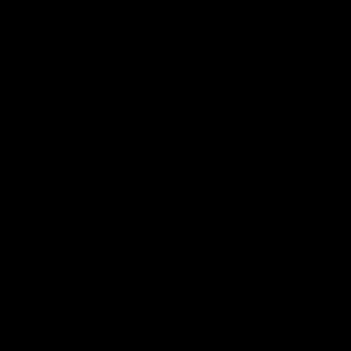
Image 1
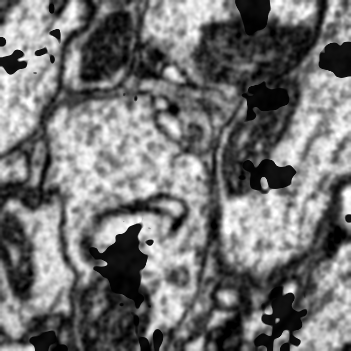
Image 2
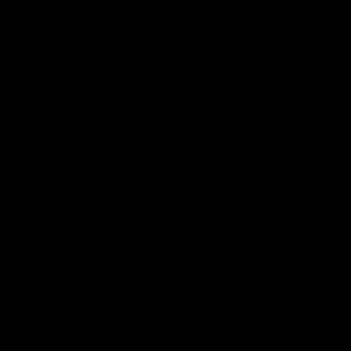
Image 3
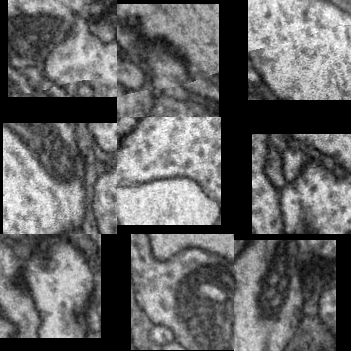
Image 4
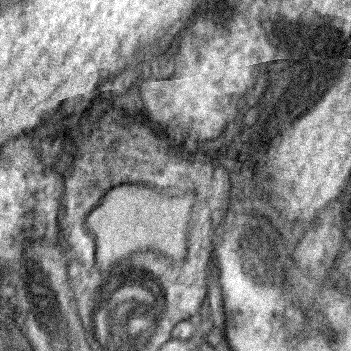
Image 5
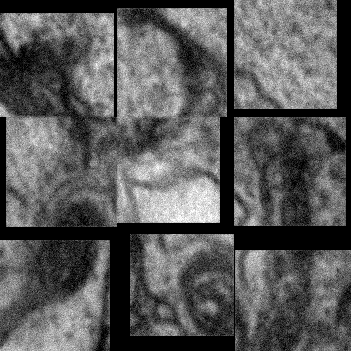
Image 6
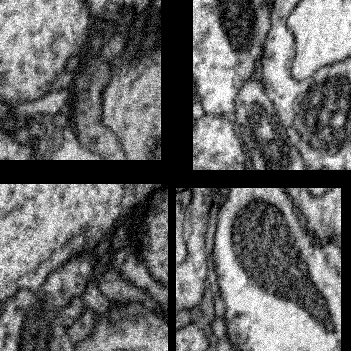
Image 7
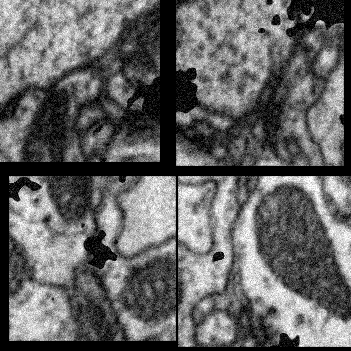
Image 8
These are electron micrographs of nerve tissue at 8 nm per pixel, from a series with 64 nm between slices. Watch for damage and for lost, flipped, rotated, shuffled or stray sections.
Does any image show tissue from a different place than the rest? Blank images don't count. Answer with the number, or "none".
none

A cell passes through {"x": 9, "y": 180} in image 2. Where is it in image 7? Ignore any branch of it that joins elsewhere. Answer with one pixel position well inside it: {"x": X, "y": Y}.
{"x": 70, "y": 313}

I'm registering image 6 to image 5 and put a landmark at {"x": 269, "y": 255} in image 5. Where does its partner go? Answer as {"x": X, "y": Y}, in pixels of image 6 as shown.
{"x": 57, "y": 259}

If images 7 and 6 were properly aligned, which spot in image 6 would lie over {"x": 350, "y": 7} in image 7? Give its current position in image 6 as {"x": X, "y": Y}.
{"x": 175, "y": 196}

